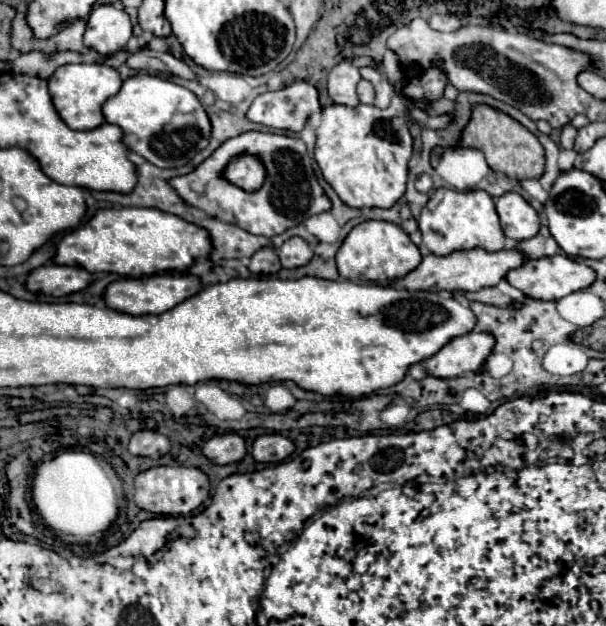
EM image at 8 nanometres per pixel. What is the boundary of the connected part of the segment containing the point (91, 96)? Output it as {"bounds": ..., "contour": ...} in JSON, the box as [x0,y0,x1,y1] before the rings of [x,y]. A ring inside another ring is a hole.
{"bounds":[49,63,123,129],"contour":[[[81,63],[81,65],[63,65],[49,77],[49,93],[53,97],[53,105],[59,111],[61,119],[71,129],[95,129],[105,123],[101,113],[103,103],[117,95],[123,85],[123,79],[117,69],[105,63]]]}

